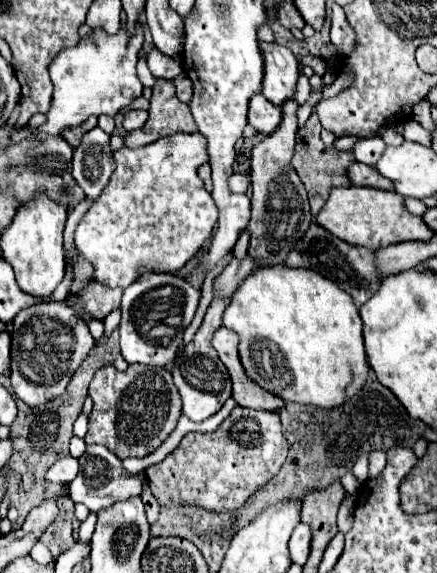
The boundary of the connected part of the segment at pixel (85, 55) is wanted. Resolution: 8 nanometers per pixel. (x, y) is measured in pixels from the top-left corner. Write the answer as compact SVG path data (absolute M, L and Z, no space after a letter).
M122 20L122 32L116 36L106 36L104 32L94 30L92 38L80 40L78 46L62 50L50 64L50 78L54 84L54 96L50 112L46 114L48 122L38 128L38 132L60 134L64 128L80 126L90 116L116 116L124 110L134 98L142 96L142 82L136 76L138 52L144 42L142 26L136 28L134 36L128 36Z

